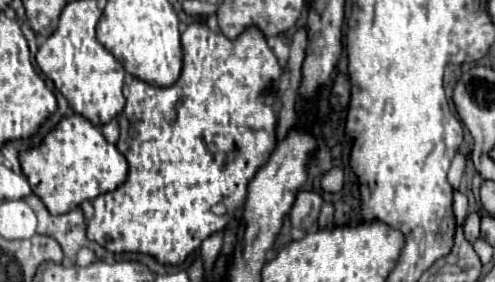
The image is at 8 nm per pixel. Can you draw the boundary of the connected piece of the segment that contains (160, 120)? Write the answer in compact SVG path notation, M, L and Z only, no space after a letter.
M193 22L181 34L183 72L173 86L159 88L133 78L123 86L127 100L119 126L119 152L129 162L127 180L113 192L95 198L95 214L87 220L87 236L109 252L143 252L161 264L181 264L213 232L225 230L239 214L247 184L267 162L275 140L275 104L283 68L257 26L245 28L235 40L213 32L205 22Z

